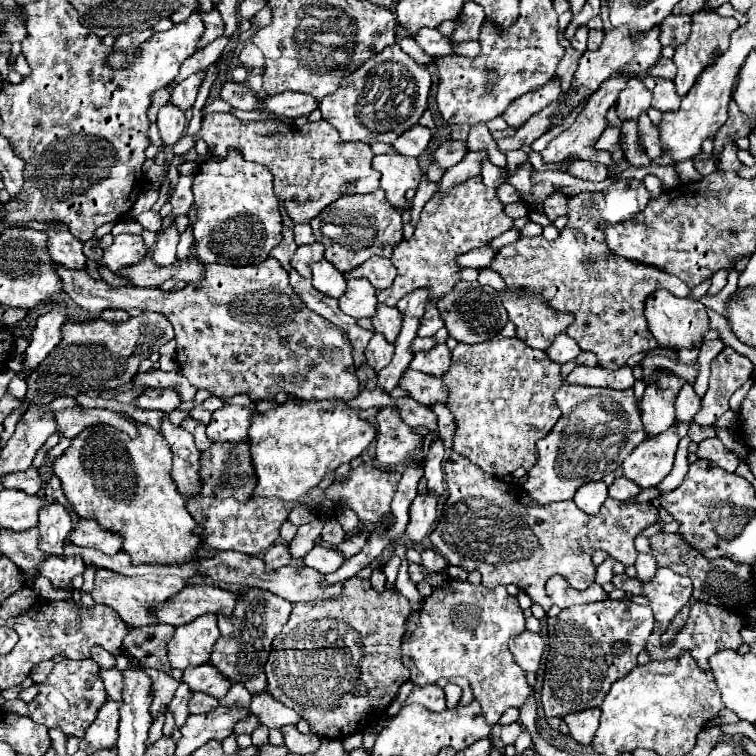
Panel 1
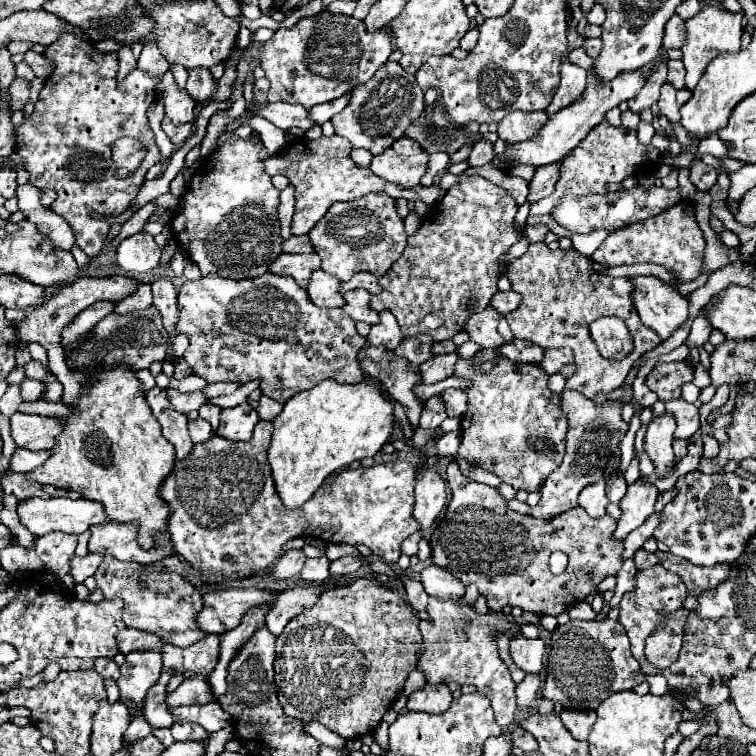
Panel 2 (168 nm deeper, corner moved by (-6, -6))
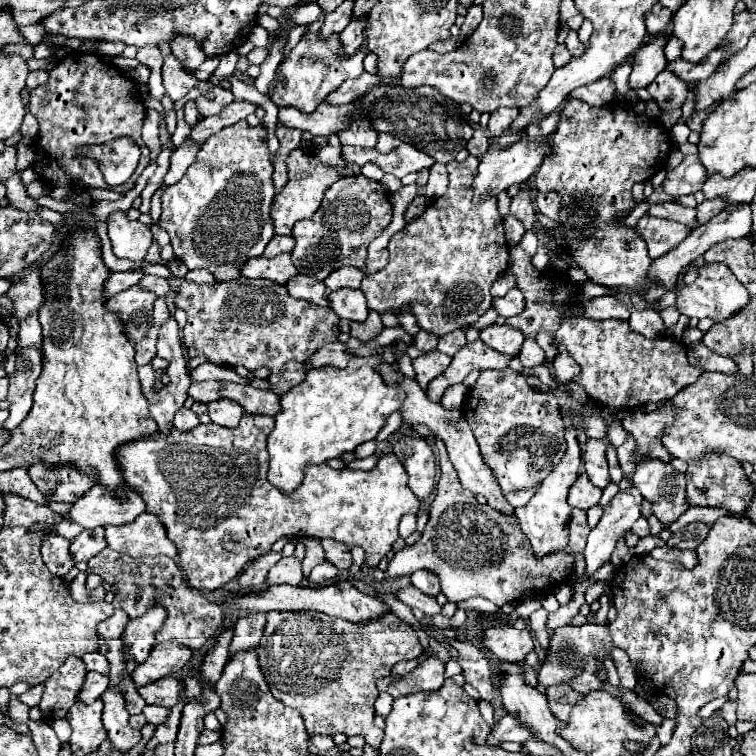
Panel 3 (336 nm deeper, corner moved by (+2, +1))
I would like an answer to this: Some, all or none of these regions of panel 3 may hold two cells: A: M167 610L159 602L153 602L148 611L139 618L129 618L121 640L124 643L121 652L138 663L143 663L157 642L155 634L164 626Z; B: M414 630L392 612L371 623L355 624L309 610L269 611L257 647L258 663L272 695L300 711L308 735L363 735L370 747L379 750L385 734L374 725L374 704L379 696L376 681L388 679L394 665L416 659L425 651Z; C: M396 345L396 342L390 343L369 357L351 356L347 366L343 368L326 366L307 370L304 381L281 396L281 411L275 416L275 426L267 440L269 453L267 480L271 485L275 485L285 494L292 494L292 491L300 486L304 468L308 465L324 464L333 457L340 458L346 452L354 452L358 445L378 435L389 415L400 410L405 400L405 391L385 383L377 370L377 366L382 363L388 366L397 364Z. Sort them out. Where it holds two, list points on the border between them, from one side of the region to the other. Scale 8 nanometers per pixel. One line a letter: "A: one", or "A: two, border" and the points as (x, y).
A: one
B: one
C: one

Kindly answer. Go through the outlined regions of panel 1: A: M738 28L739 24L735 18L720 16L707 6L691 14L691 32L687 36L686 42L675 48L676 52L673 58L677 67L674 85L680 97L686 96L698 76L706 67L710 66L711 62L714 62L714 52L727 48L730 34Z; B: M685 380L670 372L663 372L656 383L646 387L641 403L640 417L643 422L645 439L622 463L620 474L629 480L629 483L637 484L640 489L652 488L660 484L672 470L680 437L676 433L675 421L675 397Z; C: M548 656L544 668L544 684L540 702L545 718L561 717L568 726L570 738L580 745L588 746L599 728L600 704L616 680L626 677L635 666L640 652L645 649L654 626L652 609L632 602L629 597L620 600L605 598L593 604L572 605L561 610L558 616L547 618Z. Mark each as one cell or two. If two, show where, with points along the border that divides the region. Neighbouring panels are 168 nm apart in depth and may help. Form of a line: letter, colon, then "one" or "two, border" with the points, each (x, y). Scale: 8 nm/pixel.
A: one
B: two, border (675, 424), (654, 438), (645, 439)
C: two, border (598, 707), (574, 711), (562, 718)

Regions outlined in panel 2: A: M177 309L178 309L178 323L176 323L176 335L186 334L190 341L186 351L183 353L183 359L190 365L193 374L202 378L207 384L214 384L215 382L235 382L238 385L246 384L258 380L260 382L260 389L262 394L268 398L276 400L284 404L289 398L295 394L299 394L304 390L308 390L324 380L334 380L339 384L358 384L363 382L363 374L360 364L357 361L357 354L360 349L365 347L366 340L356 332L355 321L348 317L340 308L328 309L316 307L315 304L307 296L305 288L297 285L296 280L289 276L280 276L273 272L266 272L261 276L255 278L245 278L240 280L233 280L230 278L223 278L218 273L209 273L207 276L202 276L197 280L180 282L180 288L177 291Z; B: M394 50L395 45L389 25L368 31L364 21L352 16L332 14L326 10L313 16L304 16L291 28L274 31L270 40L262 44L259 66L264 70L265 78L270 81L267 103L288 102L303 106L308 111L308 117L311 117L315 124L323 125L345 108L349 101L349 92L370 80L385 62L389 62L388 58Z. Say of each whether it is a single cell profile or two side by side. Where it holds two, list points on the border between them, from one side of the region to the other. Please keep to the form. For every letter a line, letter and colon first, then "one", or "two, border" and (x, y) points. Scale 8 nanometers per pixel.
A: one
B: two, border (348, 93), (346, 92), (329, 101), (315, 104), (307, 110)

